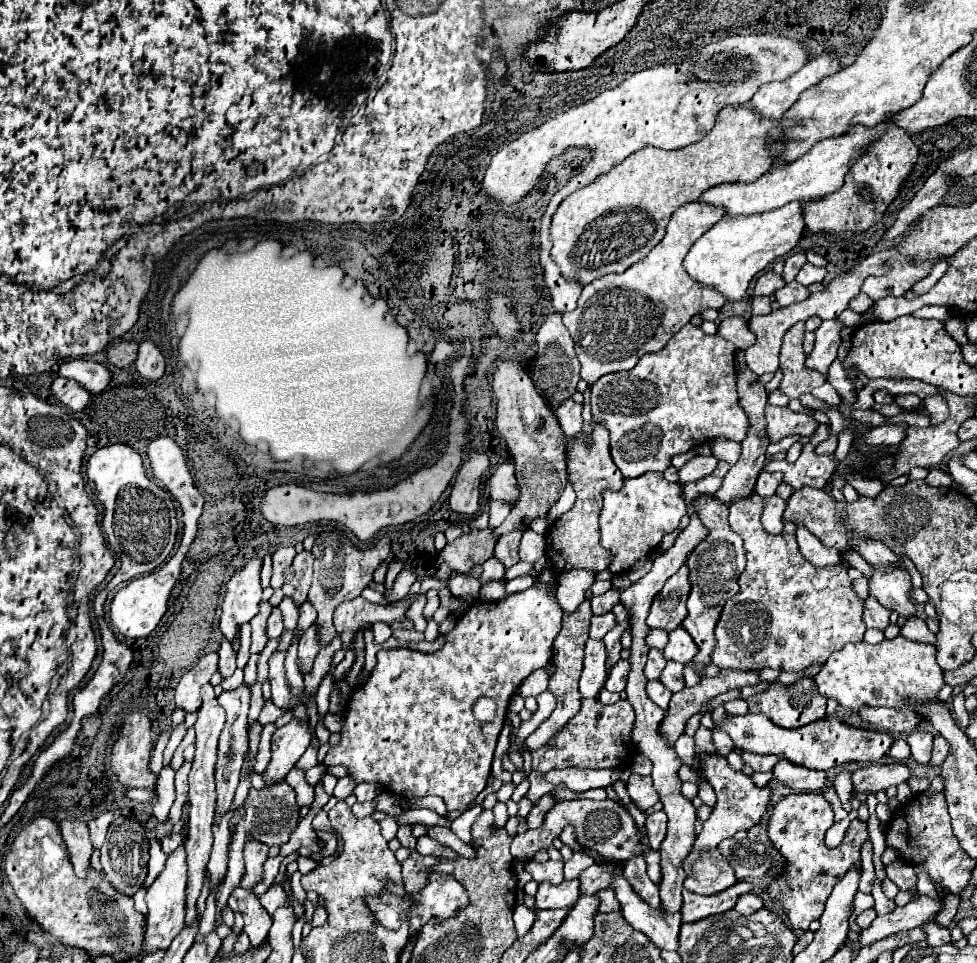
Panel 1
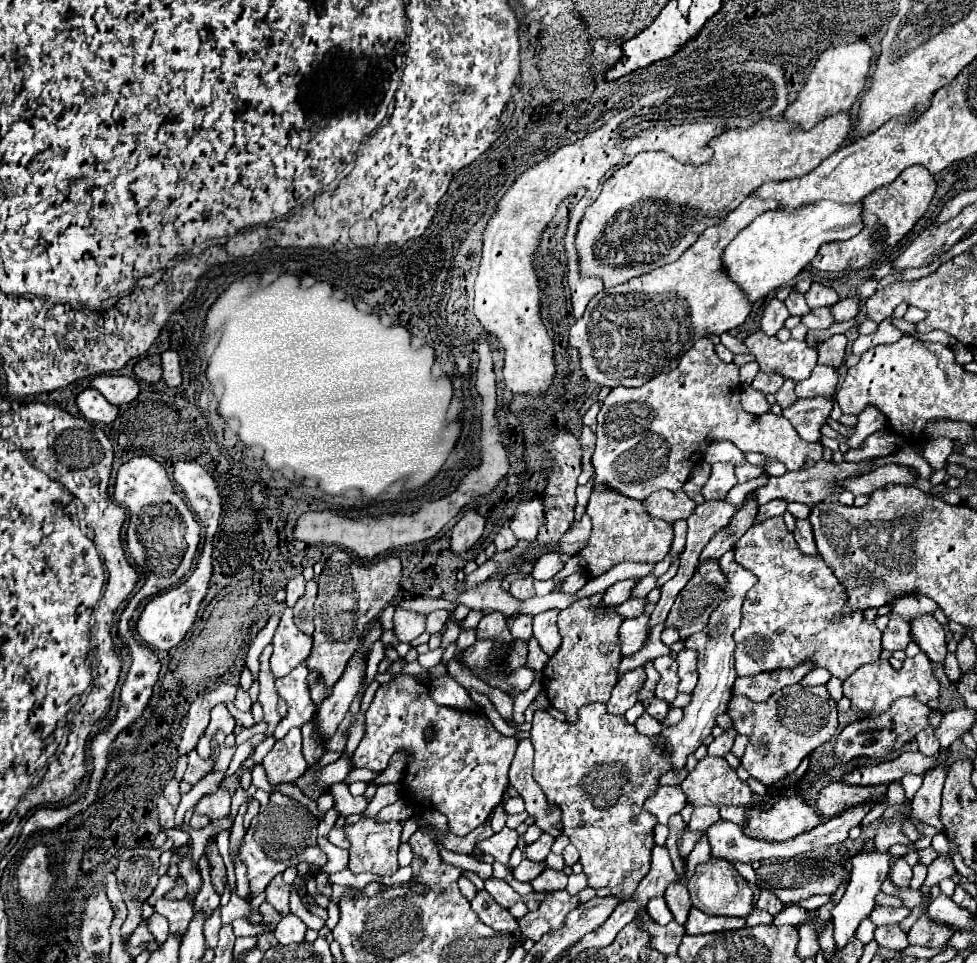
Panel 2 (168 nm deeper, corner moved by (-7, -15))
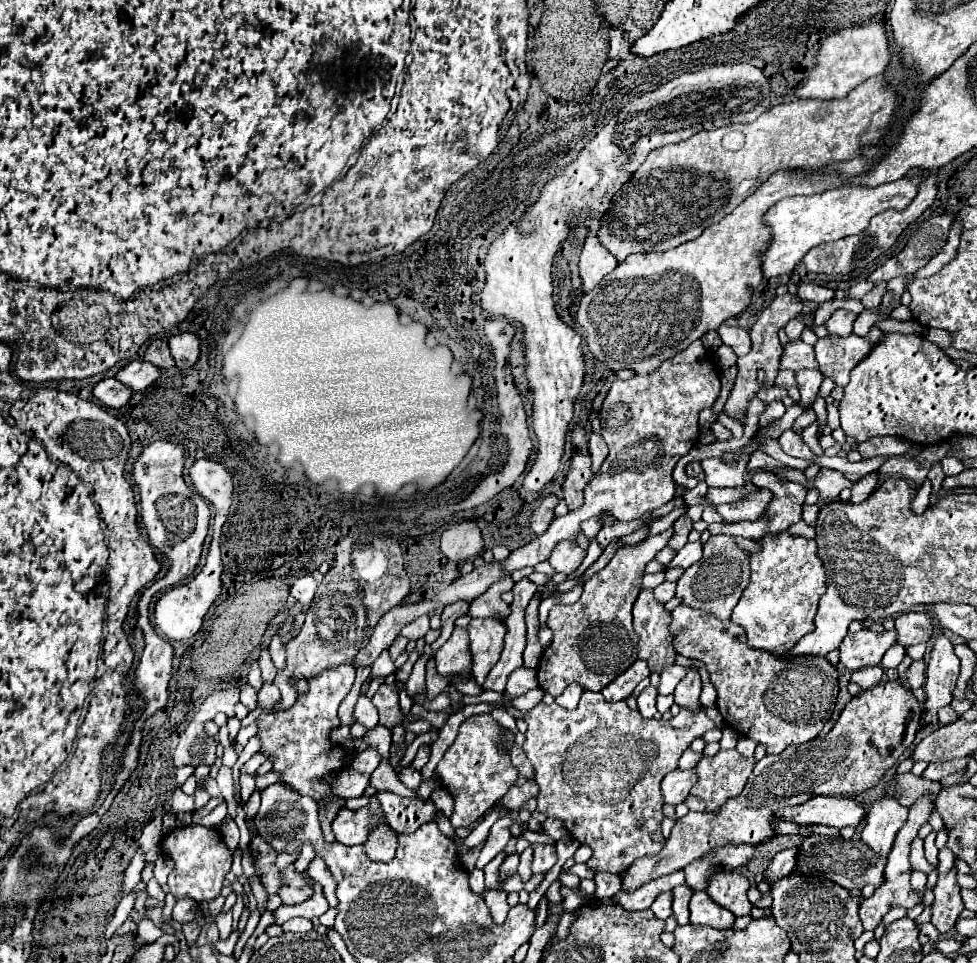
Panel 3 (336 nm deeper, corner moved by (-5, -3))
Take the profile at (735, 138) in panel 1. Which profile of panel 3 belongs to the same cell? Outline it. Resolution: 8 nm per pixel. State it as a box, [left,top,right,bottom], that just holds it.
[597,76,901,262]

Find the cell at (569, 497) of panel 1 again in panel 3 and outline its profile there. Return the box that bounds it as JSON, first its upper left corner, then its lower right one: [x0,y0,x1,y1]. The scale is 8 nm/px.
[589,432,607,472]

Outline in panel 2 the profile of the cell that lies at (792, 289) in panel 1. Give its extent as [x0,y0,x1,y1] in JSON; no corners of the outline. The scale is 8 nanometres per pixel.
[801,308,835,330]

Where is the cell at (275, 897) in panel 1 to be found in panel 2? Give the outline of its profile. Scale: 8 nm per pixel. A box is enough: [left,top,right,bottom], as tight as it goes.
[273,914,307,946]

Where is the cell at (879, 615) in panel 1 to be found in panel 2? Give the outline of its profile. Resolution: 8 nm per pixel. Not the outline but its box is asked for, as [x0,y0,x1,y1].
[883,616,911,652]

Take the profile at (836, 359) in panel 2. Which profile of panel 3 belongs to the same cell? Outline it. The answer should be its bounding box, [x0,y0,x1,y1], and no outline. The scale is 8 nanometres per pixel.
[815,334,873,386]

